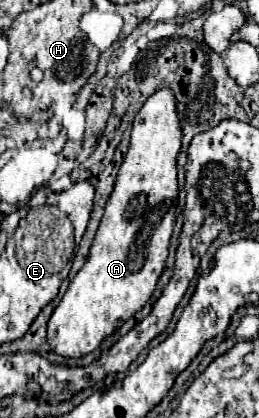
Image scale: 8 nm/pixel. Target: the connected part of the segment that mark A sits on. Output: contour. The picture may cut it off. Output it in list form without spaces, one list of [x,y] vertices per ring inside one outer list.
[[[162,88],[134,116],[130,146],[104,206],[90,254],[48,320],[46,340],[56,354],[82,358],[94,352],[106,336],[140,312],[152,296],[166,266],[176,216],[176,156],[180,140],[182,130],[172,92]]]

